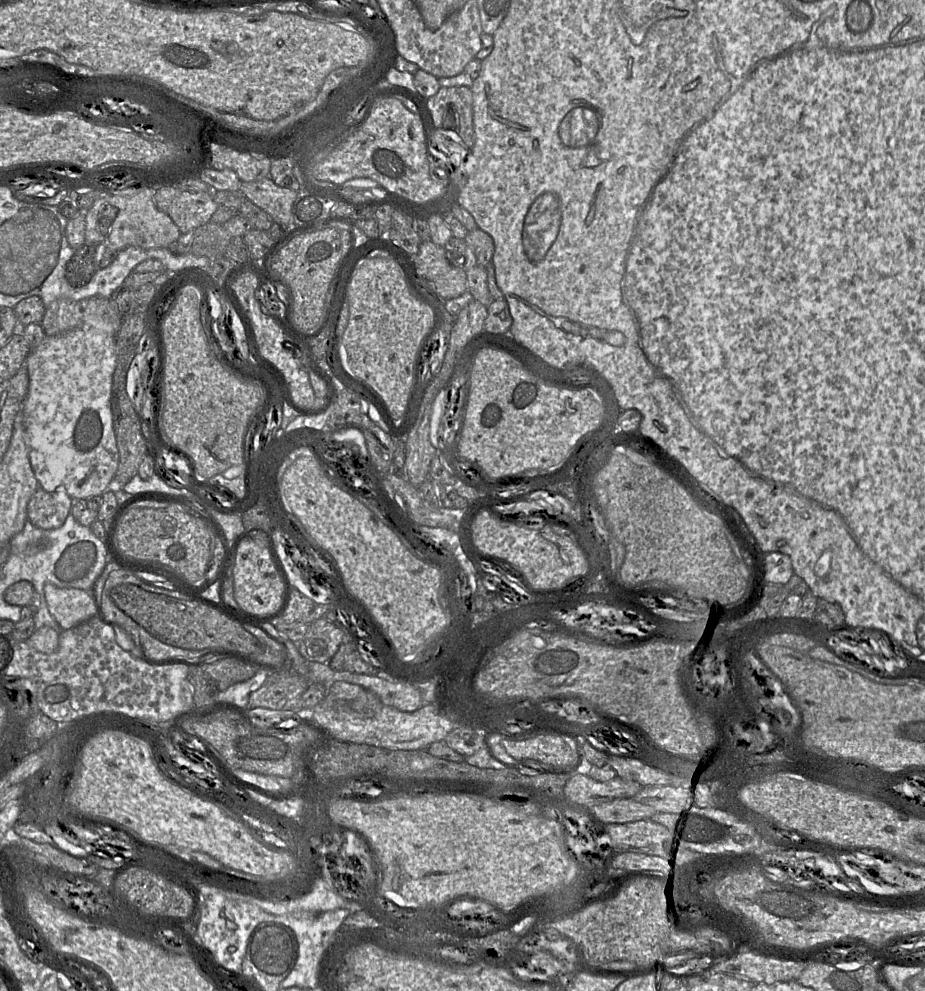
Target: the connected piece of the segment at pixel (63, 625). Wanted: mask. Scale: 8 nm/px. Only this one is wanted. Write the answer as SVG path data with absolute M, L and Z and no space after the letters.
M51 583L44 586L49 612L62 630L73 628L98 616L98 606L92 592L78 588L60 588Z

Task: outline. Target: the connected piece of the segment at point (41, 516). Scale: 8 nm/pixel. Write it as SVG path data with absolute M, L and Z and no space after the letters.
M39 487L28 502L28 519L40 529L57 529L65 523L73 503L65 490L47 492Z

